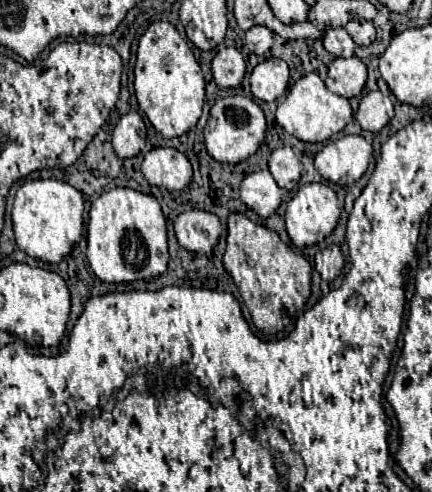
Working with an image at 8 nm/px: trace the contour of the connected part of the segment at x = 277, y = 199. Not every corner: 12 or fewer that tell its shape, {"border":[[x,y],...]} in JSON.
{"border":[[269,170],[247,174],[241,200],[259,216],[271,216],[281,190]]}

